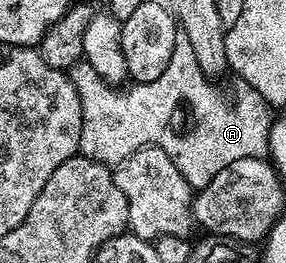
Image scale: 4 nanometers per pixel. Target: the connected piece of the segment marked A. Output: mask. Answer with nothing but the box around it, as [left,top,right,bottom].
[68,34,270,189]

